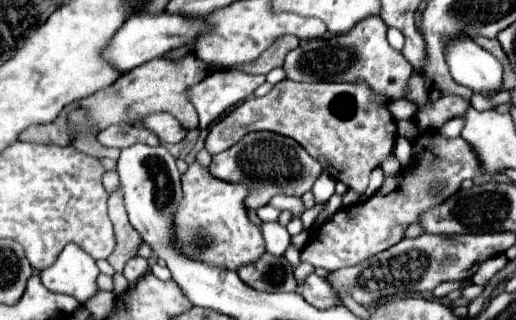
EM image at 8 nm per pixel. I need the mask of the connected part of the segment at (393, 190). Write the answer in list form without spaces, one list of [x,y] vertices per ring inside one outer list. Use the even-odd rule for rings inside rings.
[[[426,131],[426,135],[420,133],[414,139],[410,163],[394,175],[386,175],[382,187],[366,201],[336,211],[322,227],[318,227],[316,235],[310,237],[300,253],[300,259],[326,271],[358,265],[404,239],[404,233],[400,233],[400,229],[420,221],[420,215],[424,211],[444,203],[450,195],[458,193],[464,179],[474,179],[484,173],[486,171],[478,167],[478,155],[474,155],[474,149],[470,149],[462,137],[448,139],[438,131]],[[434,181],[446,181],[448,185],[440,195],[430,197],[428,187]]]

